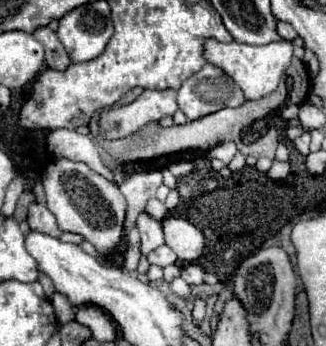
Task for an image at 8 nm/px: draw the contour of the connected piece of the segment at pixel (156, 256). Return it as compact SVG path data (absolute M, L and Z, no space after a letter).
M164 244L164 246L160 246L160 248L156 248L156 250L152 250L150 254L148 254L148 262L150 264L156 264L156 266L168 266L168 264L176 264L176 254Z

